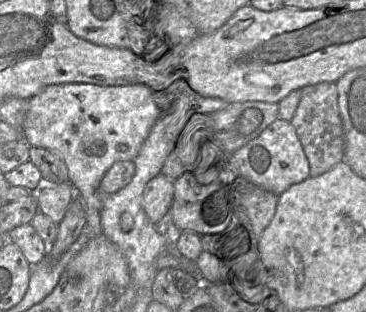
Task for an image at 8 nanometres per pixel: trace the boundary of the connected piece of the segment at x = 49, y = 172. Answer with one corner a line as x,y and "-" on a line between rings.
30,146
29,161
39,169
44,183
69,182
67,166
58,153
46,148

